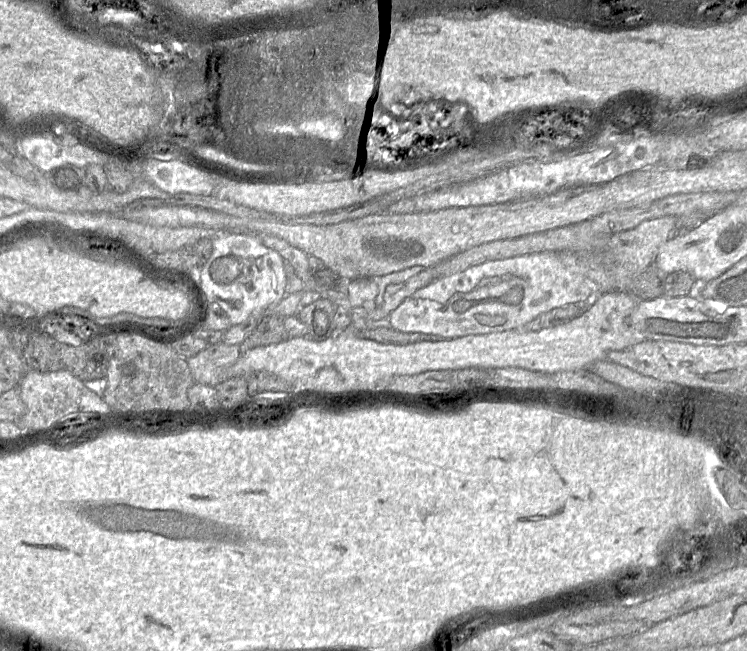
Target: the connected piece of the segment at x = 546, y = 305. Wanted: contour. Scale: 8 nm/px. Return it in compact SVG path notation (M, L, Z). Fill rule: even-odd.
M539 252L501 260L484 262L479 265L435 279L428 286L417 290L404 299L390 313L391 327L402 333L423 333L445 339L468 335L483 335L504 331L521 331L522 327L540 314L569 304L586 304L597 295L596 284L578 271L578 259L558 252ZM485 278L498 278L494 284L478 287Z

